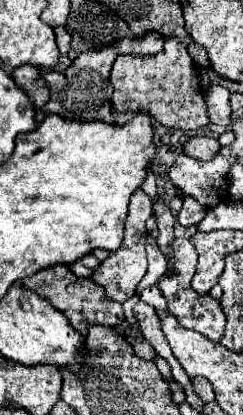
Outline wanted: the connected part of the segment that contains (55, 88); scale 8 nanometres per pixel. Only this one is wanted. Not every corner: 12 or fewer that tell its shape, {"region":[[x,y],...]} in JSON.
{"region":[[158,32],[82,52],[48,70],[44,114],[112,118],[110,68],[120,54],[162,50]]}

